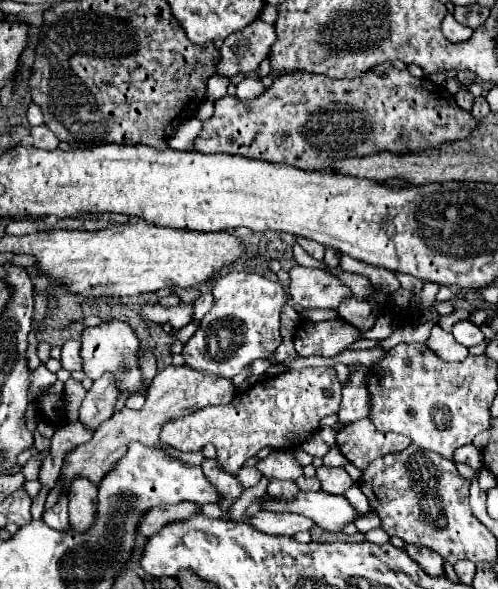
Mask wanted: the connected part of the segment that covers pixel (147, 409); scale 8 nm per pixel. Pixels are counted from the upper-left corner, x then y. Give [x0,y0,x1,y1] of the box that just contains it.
[59,366,235,494]

